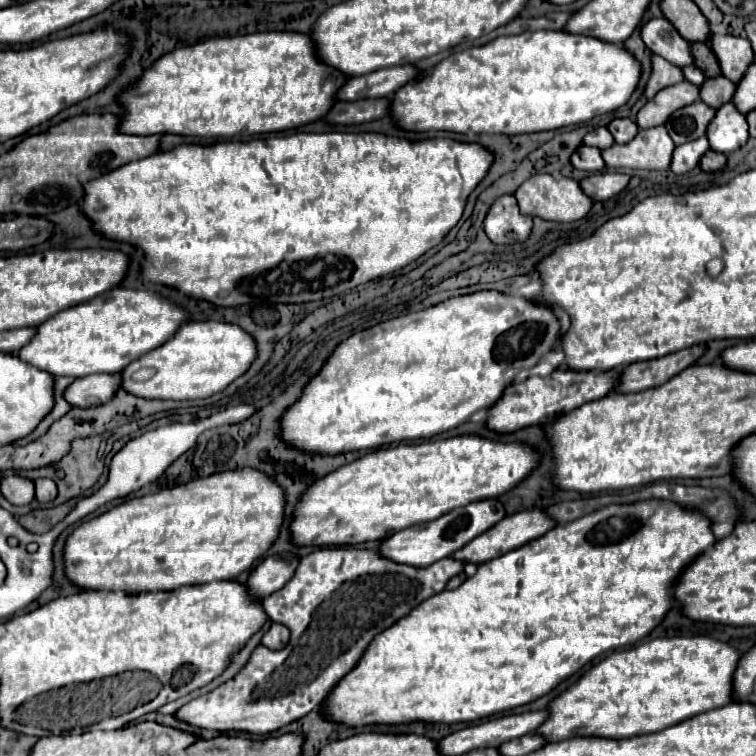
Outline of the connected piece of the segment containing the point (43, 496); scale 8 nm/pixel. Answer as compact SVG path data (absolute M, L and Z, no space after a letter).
M36 479L34 485L36 485L36 501L38 503L48 503L48 501L56 499L58 491L56 491L56 483L52 479Z

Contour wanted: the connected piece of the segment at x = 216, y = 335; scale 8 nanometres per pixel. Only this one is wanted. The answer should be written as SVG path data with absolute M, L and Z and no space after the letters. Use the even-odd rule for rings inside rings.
M192 321L170 343L130 363L122 371L122 389L146 399L206 399L242 377L256 355L256 339L242 327L222 321ZM144 369L156 369L156 373L146 379Z

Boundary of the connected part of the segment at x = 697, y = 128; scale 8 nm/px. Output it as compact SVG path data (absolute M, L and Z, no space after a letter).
M698 101L690 107L682 107L670 115L666 121L666 129L670 131L670 137L676 145L690 143L694 139L706 137L710 121L716 117L716 109L708 107L706 103Z

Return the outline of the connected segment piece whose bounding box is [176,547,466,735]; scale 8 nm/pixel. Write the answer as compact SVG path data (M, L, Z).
M316 547L302 559L290 583L264 599L264 611L270 615L270 619L290 629L290 643L280 651L256 647L248 665L232 681L220 685L204 697L186 703L182 709L176 711L176 715L196 727L218 731L250 731L256 735L272 733L308 715L310 711L318 709L334 691L334 687L358 665L376 635L392 627L402 617L410 615L410 611L416 609L422 601L440 593L446 581L462 573L464 567L466 563L454 557L440 559L428 567L412 567L390 561L374 549Z

